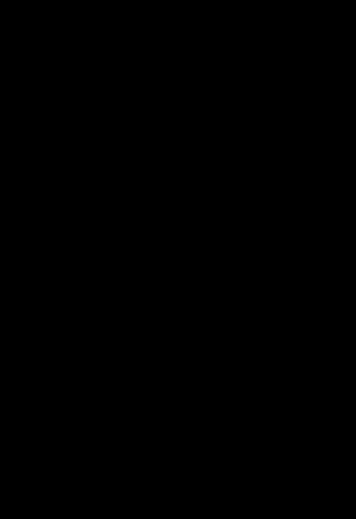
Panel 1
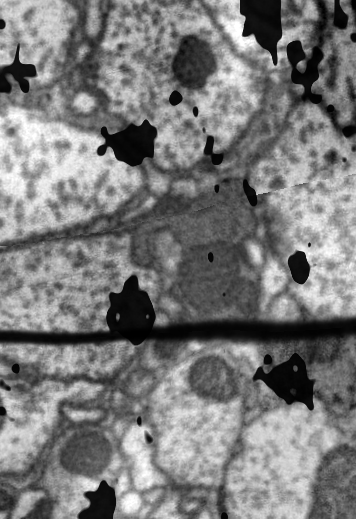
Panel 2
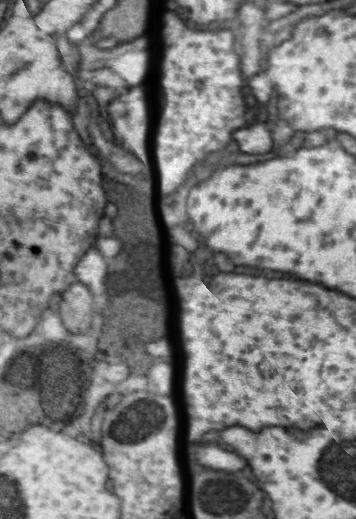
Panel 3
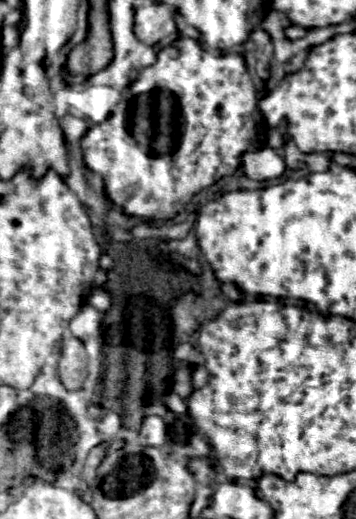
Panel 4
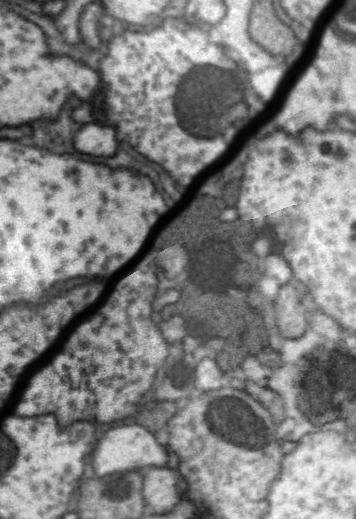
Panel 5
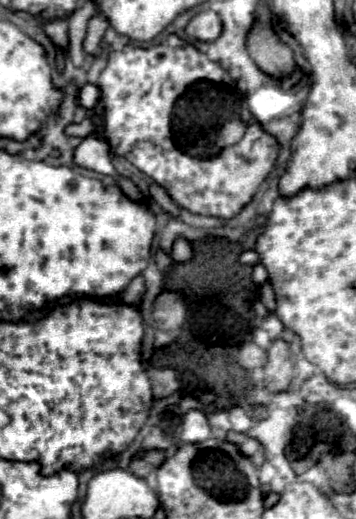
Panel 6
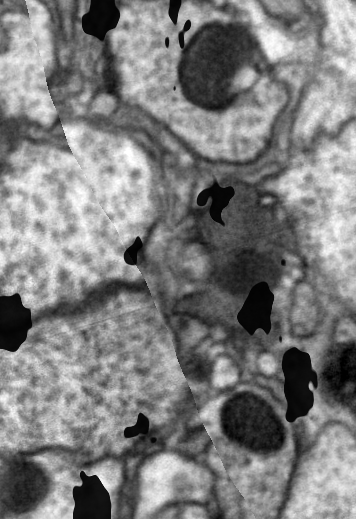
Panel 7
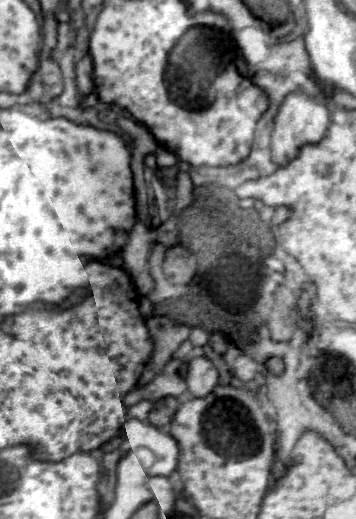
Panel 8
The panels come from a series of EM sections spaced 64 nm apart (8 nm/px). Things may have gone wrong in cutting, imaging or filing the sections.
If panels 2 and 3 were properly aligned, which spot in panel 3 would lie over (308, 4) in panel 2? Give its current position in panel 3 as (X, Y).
(79, 26)

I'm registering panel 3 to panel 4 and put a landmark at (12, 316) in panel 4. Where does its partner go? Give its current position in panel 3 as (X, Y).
(13, 261)

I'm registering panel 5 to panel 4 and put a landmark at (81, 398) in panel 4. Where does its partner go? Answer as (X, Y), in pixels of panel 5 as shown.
(282, 344)

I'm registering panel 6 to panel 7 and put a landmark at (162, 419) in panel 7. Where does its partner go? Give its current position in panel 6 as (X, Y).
(118, 436)

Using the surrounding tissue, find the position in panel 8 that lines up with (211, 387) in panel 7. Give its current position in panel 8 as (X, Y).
(189, 390)

